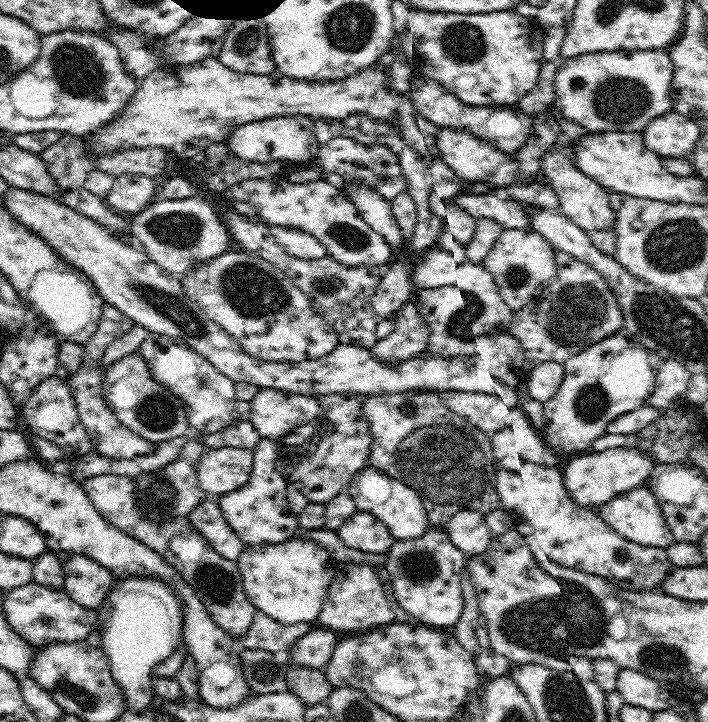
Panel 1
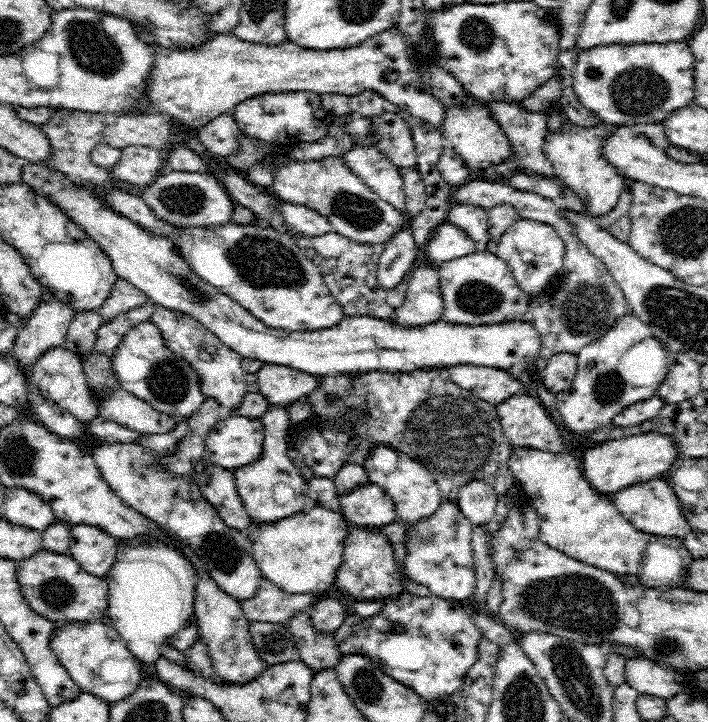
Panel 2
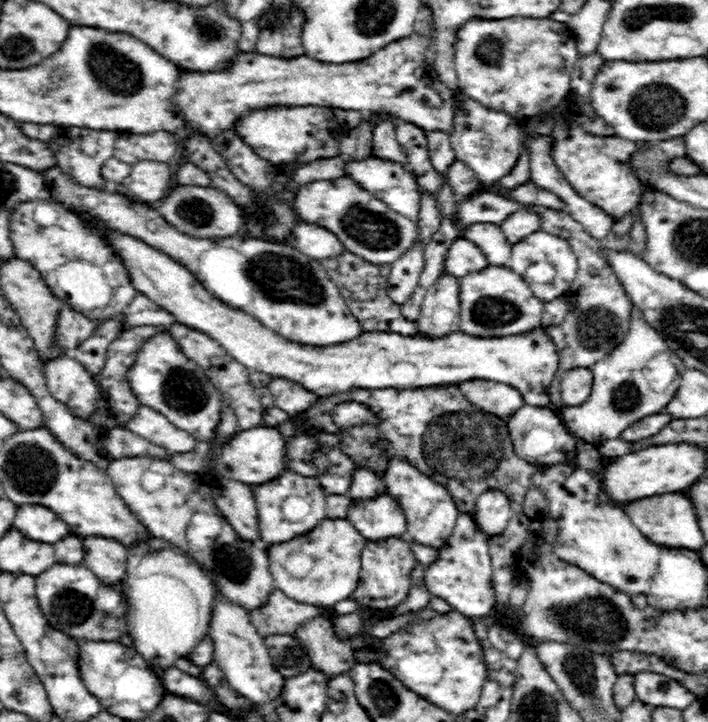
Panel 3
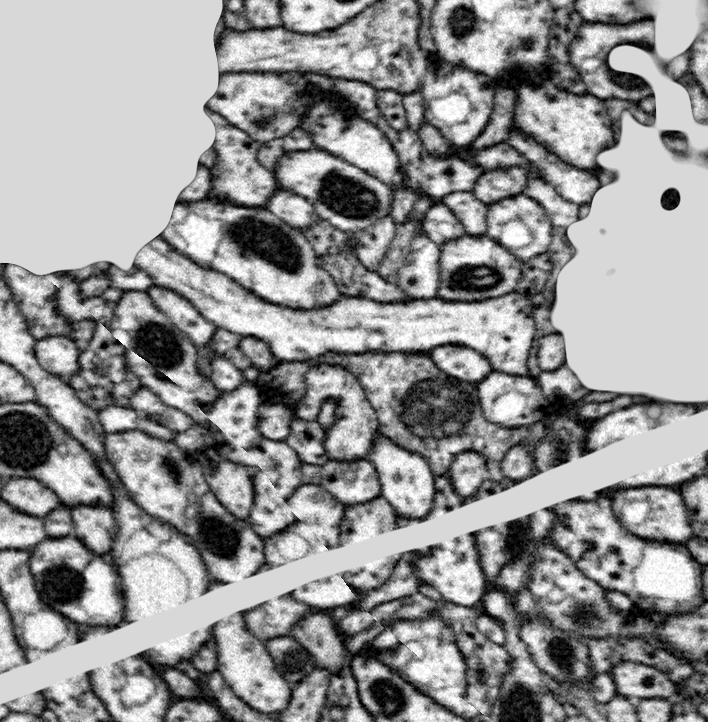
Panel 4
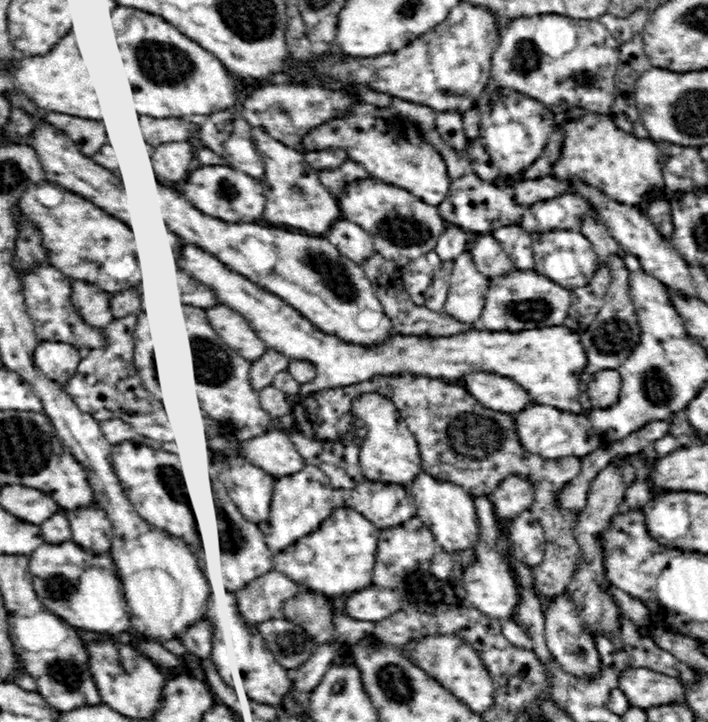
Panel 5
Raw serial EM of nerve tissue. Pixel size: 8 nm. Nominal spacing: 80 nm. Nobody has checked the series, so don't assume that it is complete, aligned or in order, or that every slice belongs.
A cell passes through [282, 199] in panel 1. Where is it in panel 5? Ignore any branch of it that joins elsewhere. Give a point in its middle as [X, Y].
[400, 228]

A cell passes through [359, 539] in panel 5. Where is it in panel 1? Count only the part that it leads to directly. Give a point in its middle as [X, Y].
[288, 583]

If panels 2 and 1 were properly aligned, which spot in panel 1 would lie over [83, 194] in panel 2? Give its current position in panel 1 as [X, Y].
[75, 222]

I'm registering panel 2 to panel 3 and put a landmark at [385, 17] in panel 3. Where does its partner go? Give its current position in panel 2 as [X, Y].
[372, 2]

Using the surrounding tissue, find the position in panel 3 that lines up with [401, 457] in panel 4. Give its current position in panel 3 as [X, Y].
[427, 490]

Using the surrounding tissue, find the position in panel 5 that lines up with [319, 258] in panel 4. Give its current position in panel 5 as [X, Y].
[370, 288]

